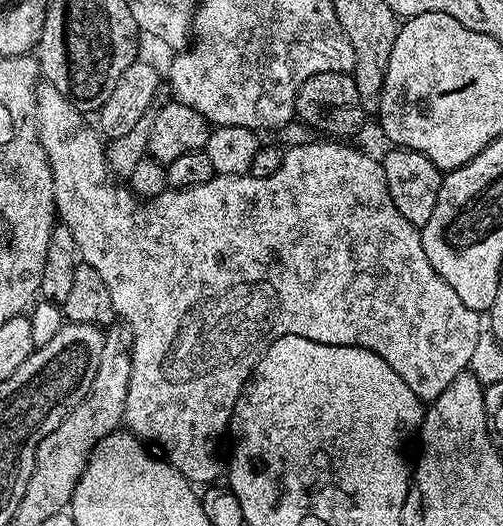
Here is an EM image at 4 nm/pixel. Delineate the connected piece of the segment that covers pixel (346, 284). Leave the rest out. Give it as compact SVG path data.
M43 85L38 88L37 98L39 101L39 140L45 149L45 153L49 157L49 165L53 173L53 197L55 198L55 213L58 222L69 225L69 229L73 232L73 241L77 241L77 249L82 262L89 264L93 269L97 269L97 273L101 273L101 281L105 281L105 289L109 289L109 297L113 300L113 309L116 316L120 320L127 322L127 327L131 330L131 340L129 346L131 349L131 376L129 377L129 393L127 394L127 408L123 414L123 423L126 430L132 435L136 435L138 439L142 439L144 444L152 445L156 443L160 447L162 458L178 469L186 479L193 485L211 485L216 482L215 479L224 474L225 471L225 455L219 452L219 447L215 442L219 438L224 438L225 432L228 430L231 422L231 415L235 412L235 406L239 400L239 394L243 391L243 387L247 384L247 378L250 377L252 369L257 365L257 361L265 353L265 349L269 349L269 345L273 341L277 341L286 335L296 335L297 337L309 337L309 341L321 341L325 345L341 345L342 347L360 347L361 349L369 349L373 353L377 353L377 357L381 357L381 361L389 361L389 366L393 369L393 373L397 373L401 377L401 381L405 381L405 385L409 385L409 389L413 389L413 393L417 393L417 397L424 401L436 399L441 393L445 393L445 389L449 387L458 375L464 374L470 365L470 358L473 349L476 348L477 339L481 332L479 319L480 312L469 309L465 305L465 301L461 301L461 297L457 297L457 293L453 293L453 289L449 289L449 285L441 276L433 269L433 265L429 265L429 257L425 257L425 249L423 248L423 237L420 228L414 227L409 221L405 221L405 217L401 217L401 213L397 213L397 205L393 205L393 197L389 197L389 185L385 185L385 173L383 172L382 162L378 158L374 159L371 155L366 155L363 151L358 151L355 147L346 147L348 144L343 141L319 141L323 143L314 143L308 141L305 143L297 143L288 146L283 152L283 160L281 161L281 169L277 169L277 173L273 173L273 177L253 177L250 173L245 175L214 175L209 181L205 181L205 185L193 185L192 187L177 187L163 191L155 199L144 199L142 203L132 193L130 186L123 185L118 187L114 183L114 178L107 179L109 176L109 168L107 166L107 148L104 140L101 138L98 130L94 126L87 124L88 116L84 112L79 111L71 104L61 93L57 93L57 89L50 85Z

